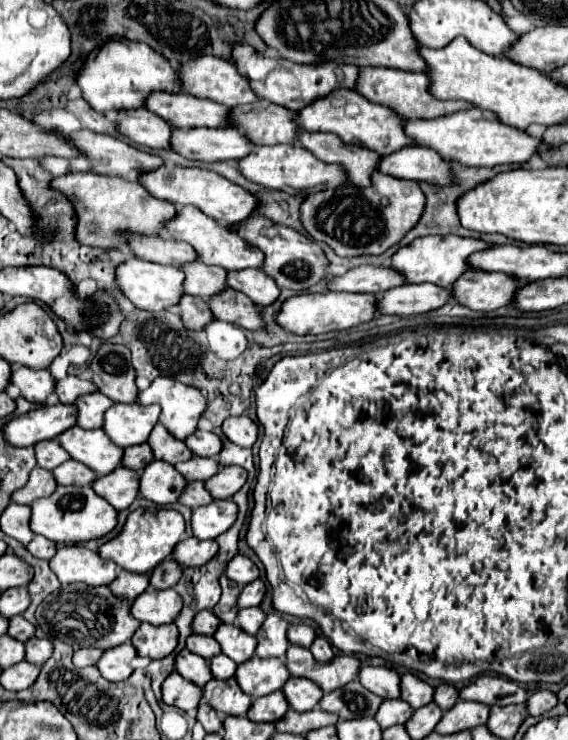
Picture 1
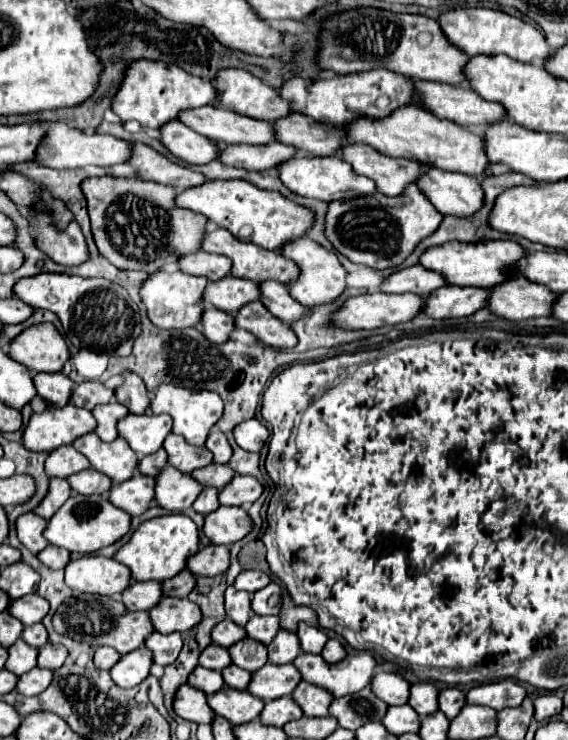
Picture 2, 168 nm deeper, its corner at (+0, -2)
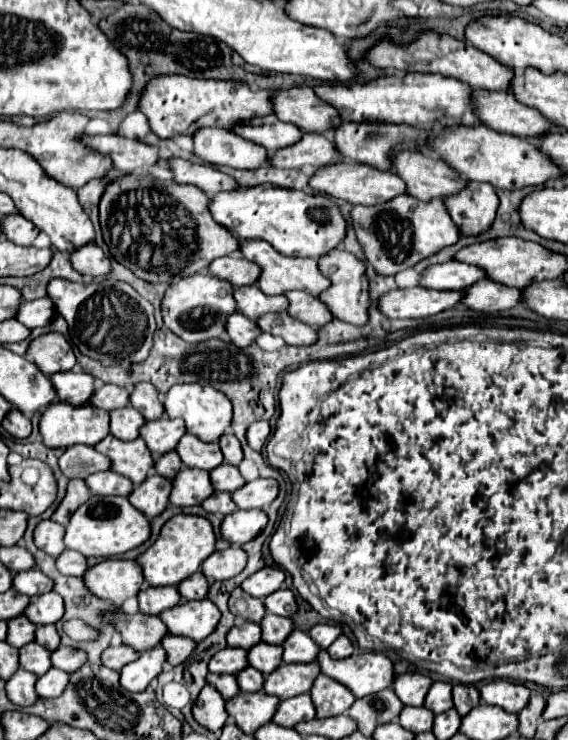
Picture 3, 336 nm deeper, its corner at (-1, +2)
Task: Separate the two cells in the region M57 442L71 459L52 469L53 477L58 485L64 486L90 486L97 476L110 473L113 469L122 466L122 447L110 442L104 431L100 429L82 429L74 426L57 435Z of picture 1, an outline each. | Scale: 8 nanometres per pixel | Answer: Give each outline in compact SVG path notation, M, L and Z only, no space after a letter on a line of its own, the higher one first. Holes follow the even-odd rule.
M70 427L57 435L56 440L69 453L71 459L87 465L97 476L122 466L122 447L110 442L101 428Z
M68 459L52 469L53 477L58 485L90 486L97 475L87 465Z

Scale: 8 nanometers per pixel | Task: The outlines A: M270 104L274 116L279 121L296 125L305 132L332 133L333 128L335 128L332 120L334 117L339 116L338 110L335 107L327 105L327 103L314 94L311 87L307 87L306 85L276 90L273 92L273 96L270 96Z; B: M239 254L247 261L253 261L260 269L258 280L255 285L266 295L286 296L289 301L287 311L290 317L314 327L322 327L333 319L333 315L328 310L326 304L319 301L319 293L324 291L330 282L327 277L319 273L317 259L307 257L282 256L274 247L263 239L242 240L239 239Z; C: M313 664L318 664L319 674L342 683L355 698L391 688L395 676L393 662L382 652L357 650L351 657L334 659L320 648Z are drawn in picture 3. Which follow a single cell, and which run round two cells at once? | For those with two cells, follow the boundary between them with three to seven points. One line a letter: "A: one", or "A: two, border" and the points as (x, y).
A: one
B: two, border (282, 293), (287, 290), (297, 289), (317, 296)
C: one

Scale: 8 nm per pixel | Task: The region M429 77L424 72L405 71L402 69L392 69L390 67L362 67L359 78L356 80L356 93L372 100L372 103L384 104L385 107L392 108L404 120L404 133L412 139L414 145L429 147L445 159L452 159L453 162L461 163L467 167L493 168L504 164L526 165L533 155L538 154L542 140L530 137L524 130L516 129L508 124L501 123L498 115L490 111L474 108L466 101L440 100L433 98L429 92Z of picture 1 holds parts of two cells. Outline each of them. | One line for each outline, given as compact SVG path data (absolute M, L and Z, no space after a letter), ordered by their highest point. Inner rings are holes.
M369 66L360 68L355 90L367 100L372 100L372 103L384 104L385 107L392 108L403 120L433 119L442 115L450 115L455 111L474 108L471 103L466 103L466 101L433 98L429 92L429 84L429 77L424 72Z
M479 108L455 111L433 119L406 119L404 133L413 140L414 145L434 149L443 160L452 159L461 165L476 168L526 165L543 145L542 140L530 137L524 130L501 123L498 115Z

